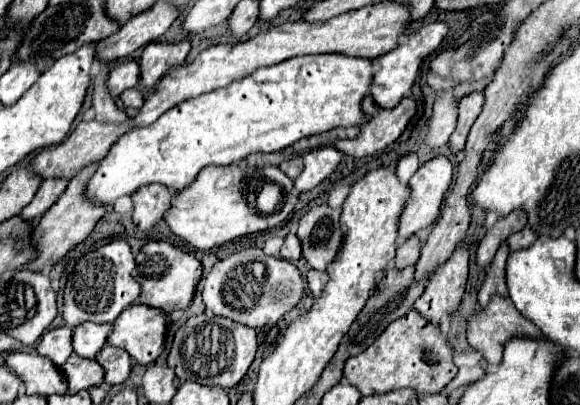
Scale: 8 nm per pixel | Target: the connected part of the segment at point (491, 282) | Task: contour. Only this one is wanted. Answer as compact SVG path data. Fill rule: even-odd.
M506 242L500 244L494 260L490 262L490 266L486 268L486 278L478 290L478 304L486 306L490 296L498 294L498 296L508 296L506 290L506 276L504 276L504 268L506 268L506 258L510 254L510 248Z

